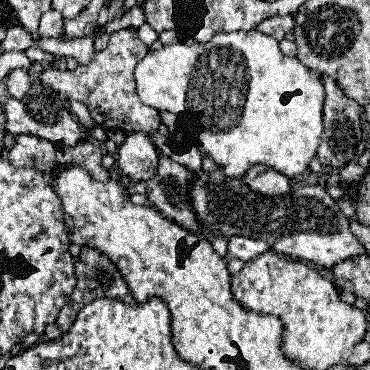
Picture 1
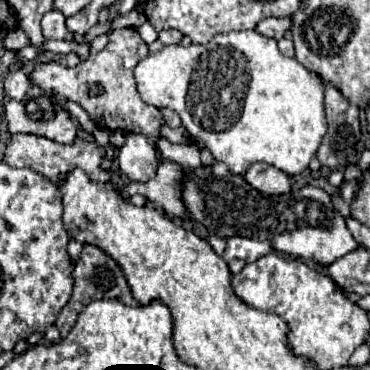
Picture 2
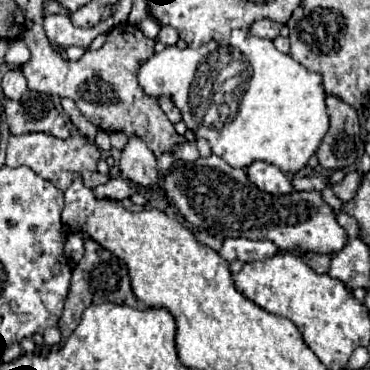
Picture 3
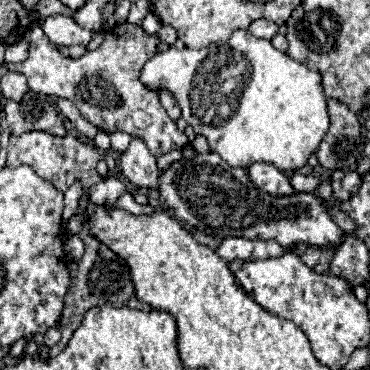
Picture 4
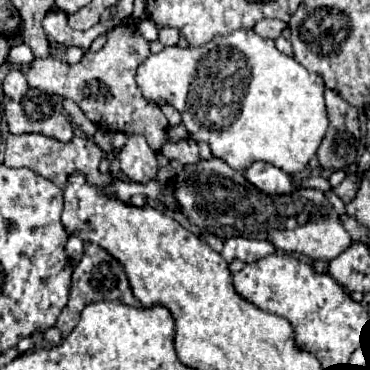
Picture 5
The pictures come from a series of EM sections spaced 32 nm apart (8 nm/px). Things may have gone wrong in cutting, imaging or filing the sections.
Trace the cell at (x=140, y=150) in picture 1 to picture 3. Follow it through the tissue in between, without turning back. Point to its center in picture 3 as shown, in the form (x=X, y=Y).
(x=139, y=165)

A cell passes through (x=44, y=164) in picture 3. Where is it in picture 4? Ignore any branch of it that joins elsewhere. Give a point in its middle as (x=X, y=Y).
(x=61, y=160)

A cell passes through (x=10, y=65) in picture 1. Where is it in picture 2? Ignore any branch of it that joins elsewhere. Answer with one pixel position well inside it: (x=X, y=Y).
(x=9, y=59)

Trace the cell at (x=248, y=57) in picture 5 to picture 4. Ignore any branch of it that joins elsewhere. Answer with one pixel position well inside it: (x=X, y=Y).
(x=252, y=104)

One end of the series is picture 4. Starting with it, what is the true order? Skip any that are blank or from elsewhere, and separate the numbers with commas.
4, 3, 5, 2, 1

